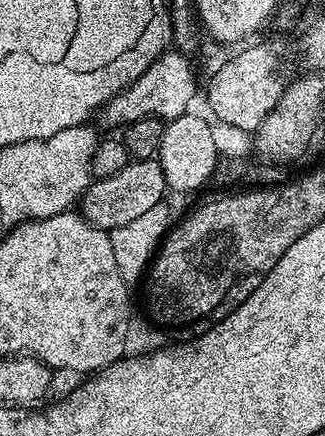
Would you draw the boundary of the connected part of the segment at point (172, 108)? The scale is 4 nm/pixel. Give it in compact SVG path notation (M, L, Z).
M165 52L155 58L122 92L118 92L105 106L102 107L104 122L108 126L123 128L134 120L143 118L158 118L171 120L189 113L192 97L196 94L196 70L192 67L193 59L179 52Z

